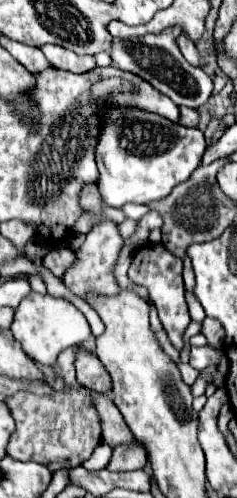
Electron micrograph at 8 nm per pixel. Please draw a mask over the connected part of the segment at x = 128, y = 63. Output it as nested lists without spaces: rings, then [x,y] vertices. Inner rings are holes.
[[[166,28],[160,34],[146,34],[146,36],[140,36],[136,40],[118,40],[116,38],[112,44],[112,50],[110,50],[112,64],[120,70],[126,70],[126,72],[132,72],[132,74],[144,78],[156,90],[166,94],[174,104],[198,108],[210,98],[212,80],[208,78],[208,74],[202,68],[192,66],[182,56],[182,52],[176,46],[176,38],[174,38],[178,34],[180,34],[178,28]]]

